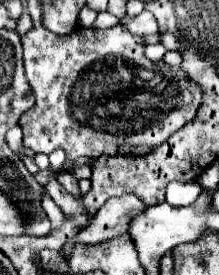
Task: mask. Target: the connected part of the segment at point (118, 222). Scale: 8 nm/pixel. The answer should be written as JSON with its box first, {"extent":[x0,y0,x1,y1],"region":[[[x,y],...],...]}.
{"extent":[63,194,145,258],"region":[[[131,194],[107,200],[107,204],[101,206],[101,210],[95,214],[91,224],[87,228],[83,228],[71,242],[67,242],[63,246],[65,256],[67,258],[71,256],[73,246],[77,242],[91,246],[91,244],[99,244],[99,242],[125,234],[127,220],[131,220],[131,216],[135,216],[135,212],[139,212],[139,208],[145,208],[145,204],[137,196],[131,196]]]}

